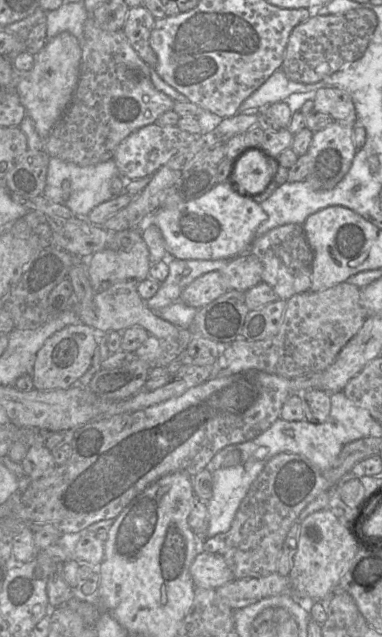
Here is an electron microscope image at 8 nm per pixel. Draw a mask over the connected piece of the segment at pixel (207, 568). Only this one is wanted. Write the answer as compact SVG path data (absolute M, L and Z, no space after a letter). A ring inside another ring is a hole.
M203 550L195 557L190 574L196 588L217 589L235 579L222 555Z

